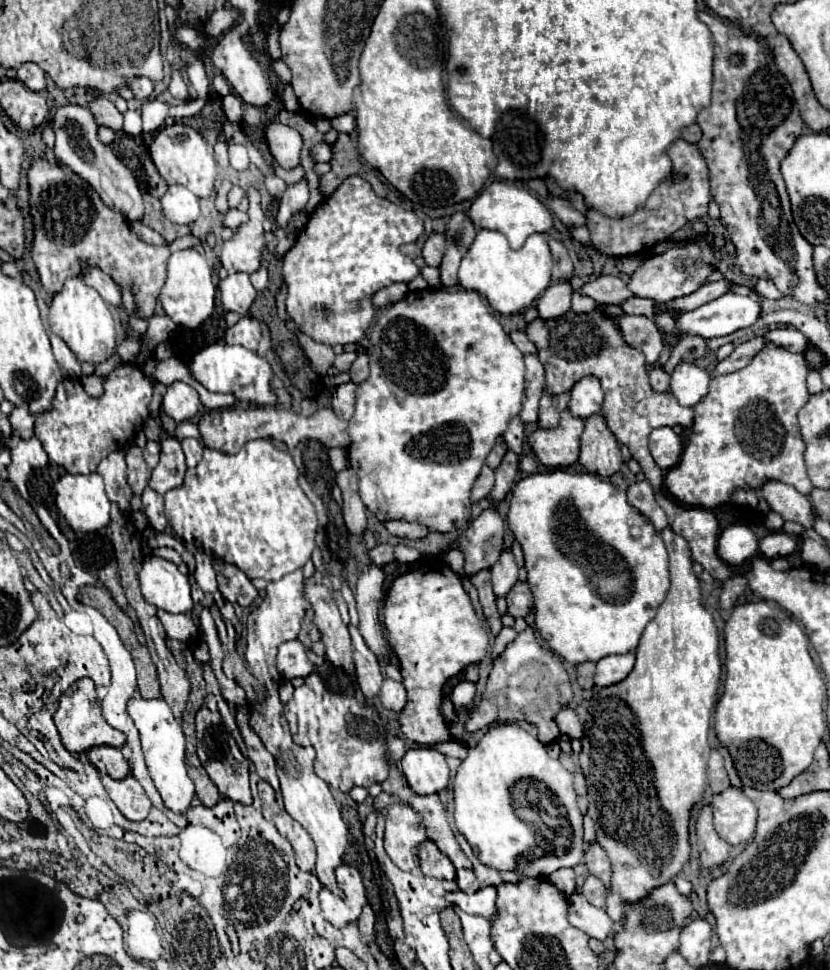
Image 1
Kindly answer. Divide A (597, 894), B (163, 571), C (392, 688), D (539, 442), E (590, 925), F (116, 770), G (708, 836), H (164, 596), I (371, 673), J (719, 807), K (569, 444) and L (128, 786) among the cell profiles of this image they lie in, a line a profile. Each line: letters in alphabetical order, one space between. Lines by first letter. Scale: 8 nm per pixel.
A
B H
C
D K
E
F
G
I
J
L

